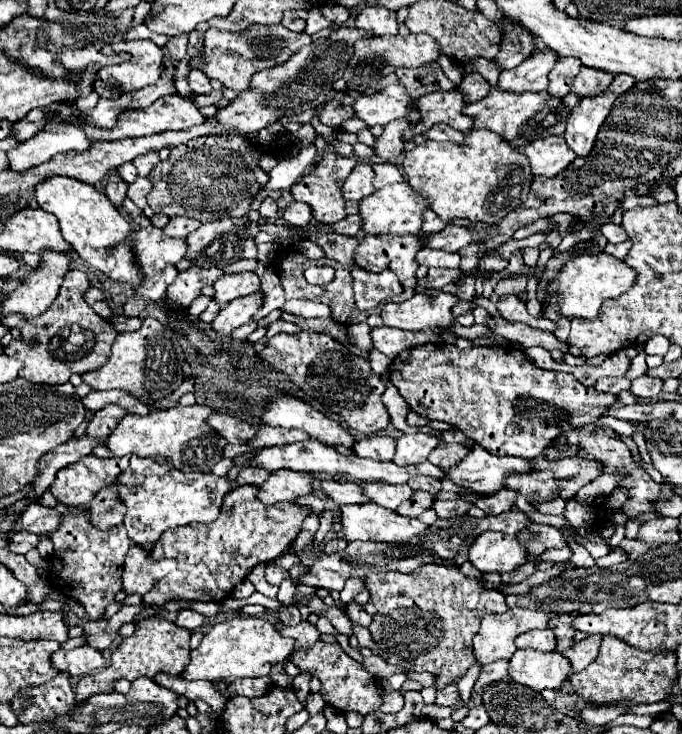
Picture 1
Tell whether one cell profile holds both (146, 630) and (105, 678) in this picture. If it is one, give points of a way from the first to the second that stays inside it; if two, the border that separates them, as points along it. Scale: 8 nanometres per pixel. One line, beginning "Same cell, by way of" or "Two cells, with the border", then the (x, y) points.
Same cell, by way of (124, 668)

